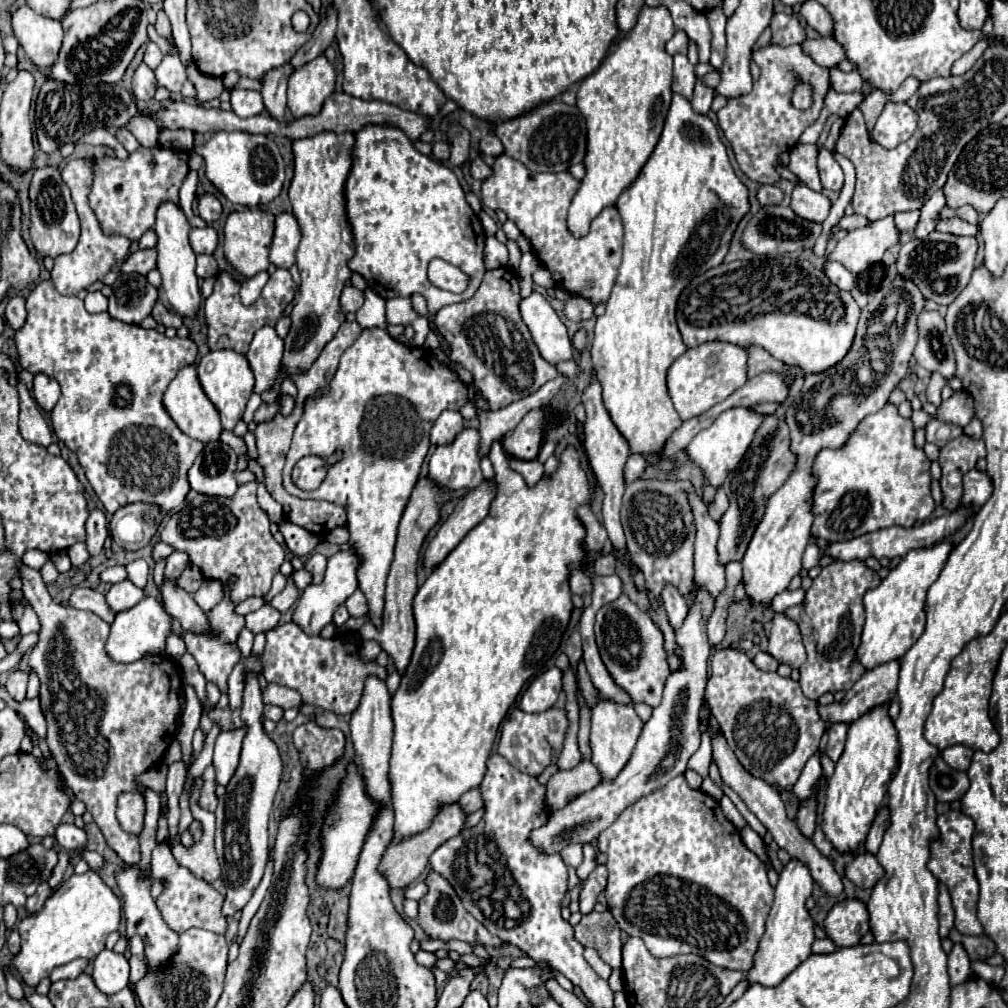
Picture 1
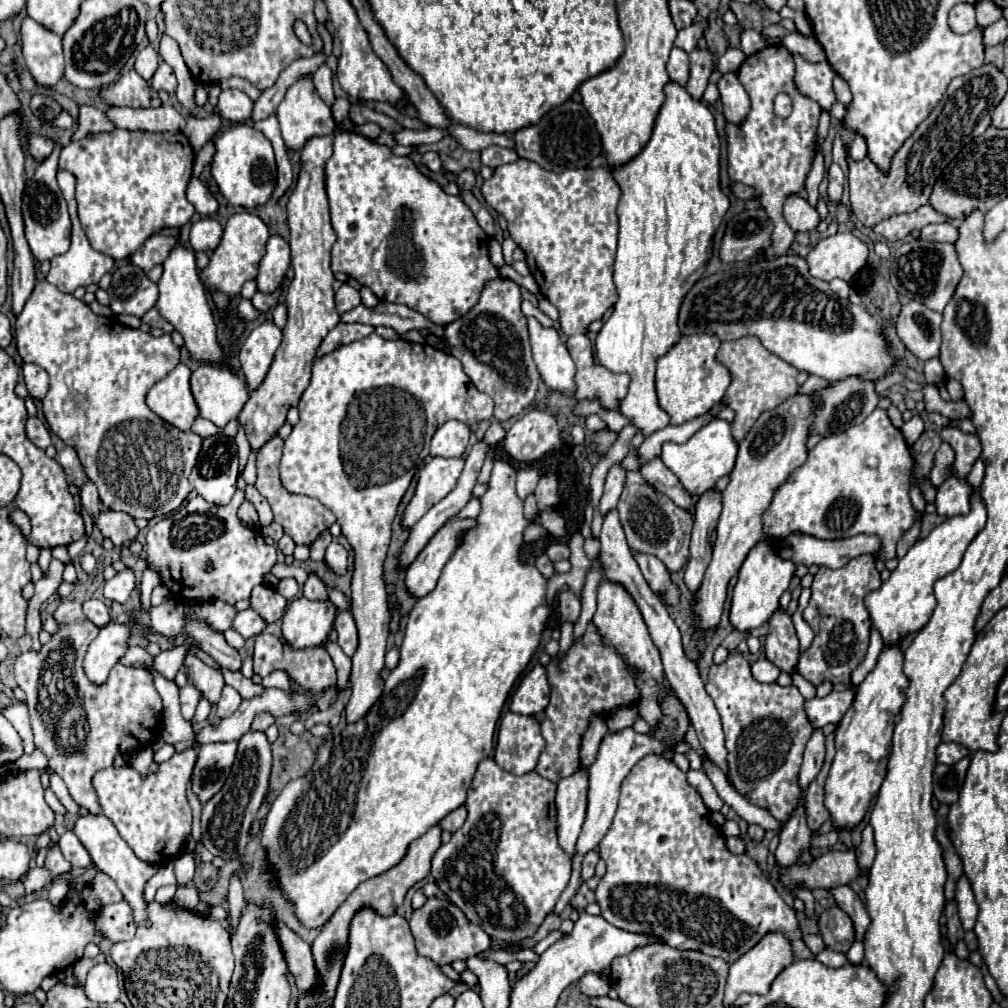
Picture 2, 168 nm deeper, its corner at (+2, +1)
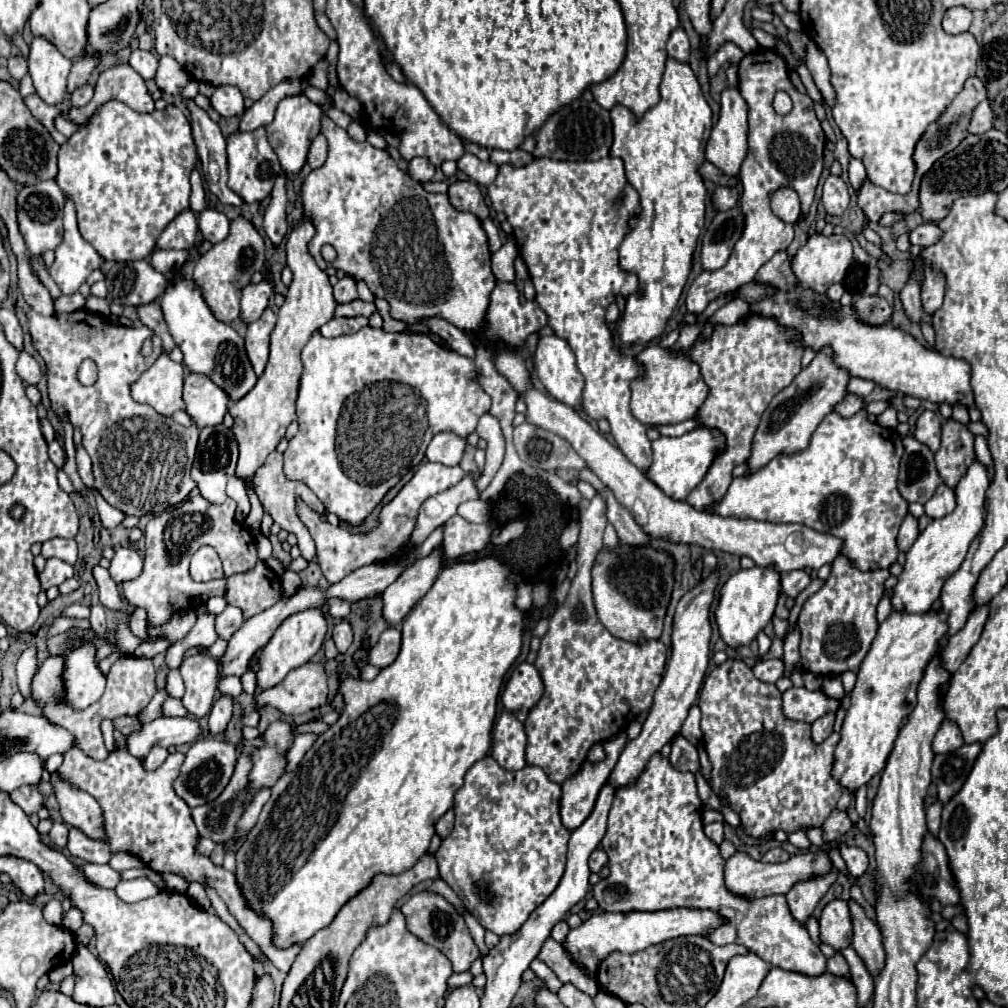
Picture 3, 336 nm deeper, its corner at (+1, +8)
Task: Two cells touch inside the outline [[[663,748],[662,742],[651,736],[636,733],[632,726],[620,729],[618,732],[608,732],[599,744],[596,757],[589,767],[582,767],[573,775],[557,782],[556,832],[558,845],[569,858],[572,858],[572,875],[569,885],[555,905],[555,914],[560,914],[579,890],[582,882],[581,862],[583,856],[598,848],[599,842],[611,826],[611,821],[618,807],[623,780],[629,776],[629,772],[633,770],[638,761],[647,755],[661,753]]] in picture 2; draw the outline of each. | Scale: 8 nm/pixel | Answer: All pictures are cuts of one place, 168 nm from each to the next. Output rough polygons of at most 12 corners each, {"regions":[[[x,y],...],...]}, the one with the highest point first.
{"regions":[[[632,726],[603,737],[588,773],[586,815],[560,914],[582,882],[638,761],[664,744]],[[582,767],[557,782],[558,845],[573,858],[587,807]]]}

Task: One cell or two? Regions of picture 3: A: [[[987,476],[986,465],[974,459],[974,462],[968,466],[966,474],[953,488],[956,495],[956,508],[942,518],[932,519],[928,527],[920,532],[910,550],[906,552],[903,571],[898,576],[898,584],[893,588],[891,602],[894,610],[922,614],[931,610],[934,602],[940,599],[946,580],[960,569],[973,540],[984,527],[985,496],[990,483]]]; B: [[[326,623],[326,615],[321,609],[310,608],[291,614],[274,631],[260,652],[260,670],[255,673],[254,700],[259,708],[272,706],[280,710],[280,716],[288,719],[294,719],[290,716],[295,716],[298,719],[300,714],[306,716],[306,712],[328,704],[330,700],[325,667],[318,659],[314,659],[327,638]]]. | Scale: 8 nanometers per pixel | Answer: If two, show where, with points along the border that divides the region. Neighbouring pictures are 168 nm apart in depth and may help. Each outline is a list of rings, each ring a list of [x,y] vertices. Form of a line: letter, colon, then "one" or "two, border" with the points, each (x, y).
A: one
B: two, border (314, 659), (294, 667), (280, 682), (259, 691), (255, 695)

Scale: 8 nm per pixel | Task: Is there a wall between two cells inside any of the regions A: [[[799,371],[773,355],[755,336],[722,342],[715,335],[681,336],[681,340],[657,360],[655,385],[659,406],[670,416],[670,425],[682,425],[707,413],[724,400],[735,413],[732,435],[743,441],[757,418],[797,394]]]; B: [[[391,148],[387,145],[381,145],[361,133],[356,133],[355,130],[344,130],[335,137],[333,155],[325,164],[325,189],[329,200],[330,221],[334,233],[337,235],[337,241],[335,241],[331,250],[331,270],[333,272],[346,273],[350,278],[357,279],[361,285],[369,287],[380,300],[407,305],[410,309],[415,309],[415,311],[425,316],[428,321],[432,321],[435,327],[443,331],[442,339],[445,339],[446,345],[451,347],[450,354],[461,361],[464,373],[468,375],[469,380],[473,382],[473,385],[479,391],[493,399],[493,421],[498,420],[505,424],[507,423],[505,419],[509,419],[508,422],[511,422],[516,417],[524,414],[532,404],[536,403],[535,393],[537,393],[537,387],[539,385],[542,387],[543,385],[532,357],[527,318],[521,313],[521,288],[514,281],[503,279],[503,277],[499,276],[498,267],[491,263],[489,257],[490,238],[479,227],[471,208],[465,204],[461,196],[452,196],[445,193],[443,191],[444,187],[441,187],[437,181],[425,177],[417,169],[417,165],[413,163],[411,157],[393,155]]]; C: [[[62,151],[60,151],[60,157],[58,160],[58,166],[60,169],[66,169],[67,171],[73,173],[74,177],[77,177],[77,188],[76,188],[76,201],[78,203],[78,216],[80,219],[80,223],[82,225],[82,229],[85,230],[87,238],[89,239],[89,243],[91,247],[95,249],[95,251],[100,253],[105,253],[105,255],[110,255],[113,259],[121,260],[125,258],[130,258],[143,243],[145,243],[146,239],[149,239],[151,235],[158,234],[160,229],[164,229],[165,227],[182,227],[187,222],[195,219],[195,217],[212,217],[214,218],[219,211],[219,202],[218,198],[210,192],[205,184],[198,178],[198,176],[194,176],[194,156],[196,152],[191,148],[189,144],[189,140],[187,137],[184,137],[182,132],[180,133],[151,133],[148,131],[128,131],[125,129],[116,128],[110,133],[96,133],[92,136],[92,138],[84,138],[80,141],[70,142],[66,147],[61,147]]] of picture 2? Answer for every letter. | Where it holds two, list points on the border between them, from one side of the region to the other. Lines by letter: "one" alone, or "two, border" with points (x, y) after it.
A: two, border (722, 342), (717, 349), (716, 357), (731, 375), (723, 399)
B: two, border (498, 276), (487, 280), (483, 285), (478, 301), (463, 315), (449, 322), (442, 329)
C: two, border (193, 175), (186, 186), (185, 196), (194, 209), (195, 216)

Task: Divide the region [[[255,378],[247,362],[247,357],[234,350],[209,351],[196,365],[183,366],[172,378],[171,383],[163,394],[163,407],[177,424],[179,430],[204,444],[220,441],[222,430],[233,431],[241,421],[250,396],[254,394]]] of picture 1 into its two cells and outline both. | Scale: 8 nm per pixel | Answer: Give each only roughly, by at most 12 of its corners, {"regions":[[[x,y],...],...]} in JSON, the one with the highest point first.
{"regions":[[[209,351],[196,364],[223,429],[241,421],[255,378],[247,357]],[[196,365],[183,366],[163,394],[179,430],[220,441],[219,411],[203,392]]]}

